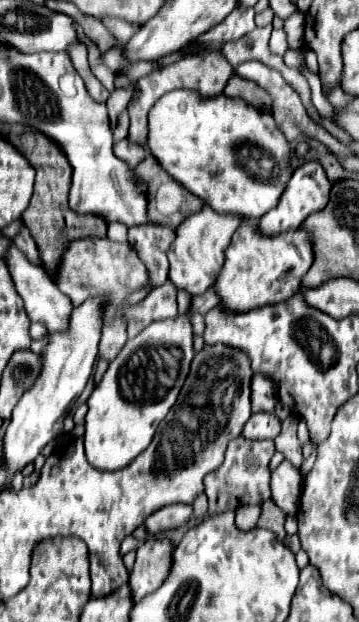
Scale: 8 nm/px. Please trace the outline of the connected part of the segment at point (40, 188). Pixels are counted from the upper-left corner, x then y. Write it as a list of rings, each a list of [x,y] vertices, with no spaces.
[[[27,130],[27,134],[29,134],[27,140],[33,140],[33,146],[19,146],[19,152],[27,156],[27,160],[35,168],[37,180],[35,180],[35,192],[33,192],[31,204],[27,212],[23,212],[23,222],[31,230],[35,242],[41,248],[41,258],[45,262],[45,268],[53,270],[59,264],[59,256],[69,240],[87,238],[87,236],[103,238],[107,234],[107,222],[101,216],[77,214],[69,208],[69,188],[71,188],[73,168],[67,156],[59,148],[59,144],[47,138],[45,134],[35,130]]]

